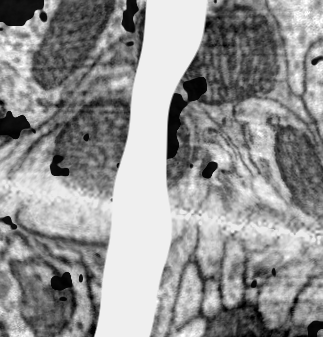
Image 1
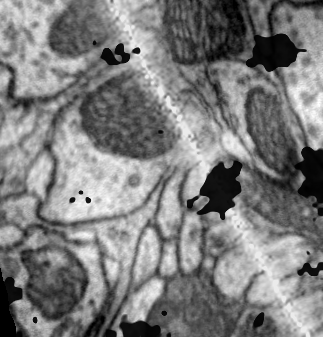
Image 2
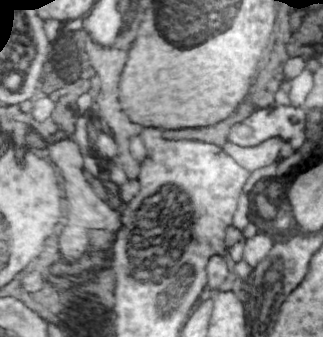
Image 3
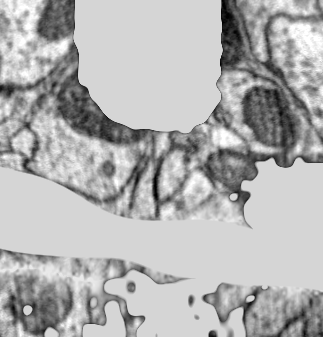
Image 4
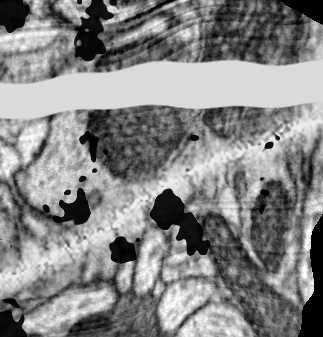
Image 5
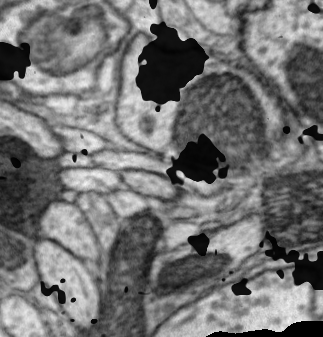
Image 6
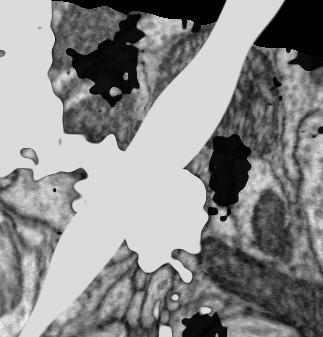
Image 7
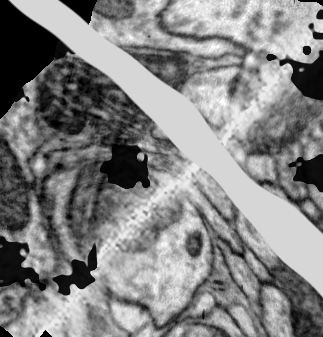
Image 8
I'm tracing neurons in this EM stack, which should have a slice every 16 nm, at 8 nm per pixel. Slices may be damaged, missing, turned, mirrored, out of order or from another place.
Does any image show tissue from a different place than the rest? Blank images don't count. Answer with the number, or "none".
3

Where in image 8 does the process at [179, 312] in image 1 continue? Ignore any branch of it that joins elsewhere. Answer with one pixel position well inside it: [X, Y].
[243, 274]

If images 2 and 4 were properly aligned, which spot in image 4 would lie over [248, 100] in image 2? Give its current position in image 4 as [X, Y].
[245, 98]

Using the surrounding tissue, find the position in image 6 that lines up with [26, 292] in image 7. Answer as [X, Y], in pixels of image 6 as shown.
[60, 81]

